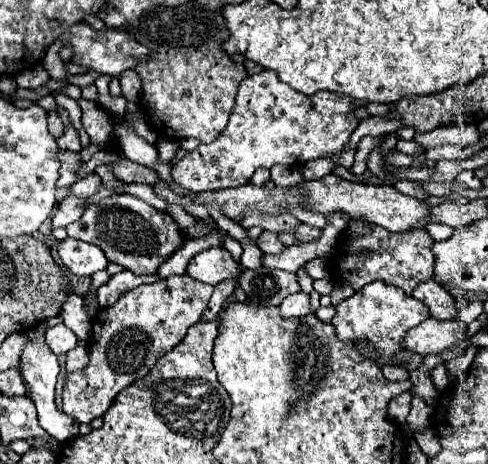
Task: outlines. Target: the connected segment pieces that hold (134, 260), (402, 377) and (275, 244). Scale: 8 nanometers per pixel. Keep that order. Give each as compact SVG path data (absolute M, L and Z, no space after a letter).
M120 195L116 197L114 207L88 205L88 211L84 211L82 219L68 225L66 231L72 239L98 245L110 263L118 263L136 275L152 275L170 255L174 255L184 245L184 241L212 235L218 231L218 227L206 223L204 219L196 219L188 233L184 233L168 213L154 209L138 197Z
M384 365L381 370L384 377L389 381L405 381L410 378L409 372L402 366Z
M262 231L262 235L258 237L256 245L260 247L260 251L264 255L272 255L272 253L280 253L284 249L284 245L278 241L276 233L270 233L270 231Z

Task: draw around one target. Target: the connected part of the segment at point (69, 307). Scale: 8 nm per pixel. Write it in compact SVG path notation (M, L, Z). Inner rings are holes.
M70 293L64 307L62 307L62 313L60 313L62 321L66 327L70 327L78 339L88 339L90 337L90 317L86 315L84 311L84 299L78 297L76 293Z

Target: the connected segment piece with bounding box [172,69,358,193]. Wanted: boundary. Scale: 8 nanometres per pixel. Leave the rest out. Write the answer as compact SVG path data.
M266 69L262 73L246 77L240 83L236 105L232 109L228 127L220 133L216 141L208 145L202 143L194 151L190 151L184 159L180 159L176 165L172 165L172 179L194 193L240 187L248 183L248 179L258 167L270 169L276 163L298 167L310 159L338 155L338 151L344 149L344 145L348 143L356 127L358 127L358 119L354 117L354 111L352 111L352 99L348 99L346 95L332 93L332 91L318 91L314 95L304 95L300 91L294 91L284 81L280 81L276 71Z

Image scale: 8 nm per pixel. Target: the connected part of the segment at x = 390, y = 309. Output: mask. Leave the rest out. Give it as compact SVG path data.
M374 281L370 285L364 285L360 291L356 291L352 297L344 299L336 307L336 315L332 319L332 325L336 327L336 335L340 339L344 339L344 341L366 339L366 341L374 343L378 355L392 357L394 353L398 353L402 349L400 341L402 341L404 333L408 329L420 325L428 317L430 317L430 313L424 303L416 301L414 297L404 295L398 287L386 285L382 281Z

